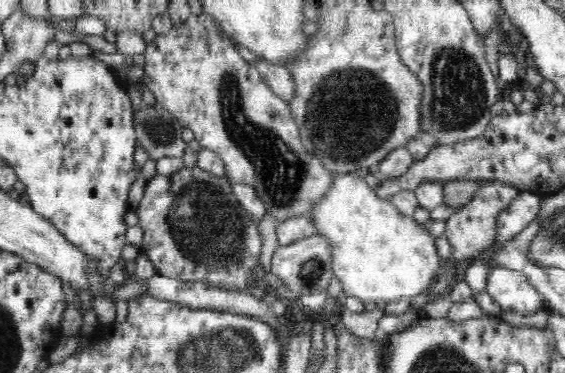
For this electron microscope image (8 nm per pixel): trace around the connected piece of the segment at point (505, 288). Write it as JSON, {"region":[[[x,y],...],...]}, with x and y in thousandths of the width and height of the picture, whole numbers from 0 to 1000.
{"region":[[[892,716],[874,718],[862,740],[860,780],[888,831],[908,831],[919,847],[943,847],[950,831],[966,826],[965,796],[935,753],[924,729]]]}

